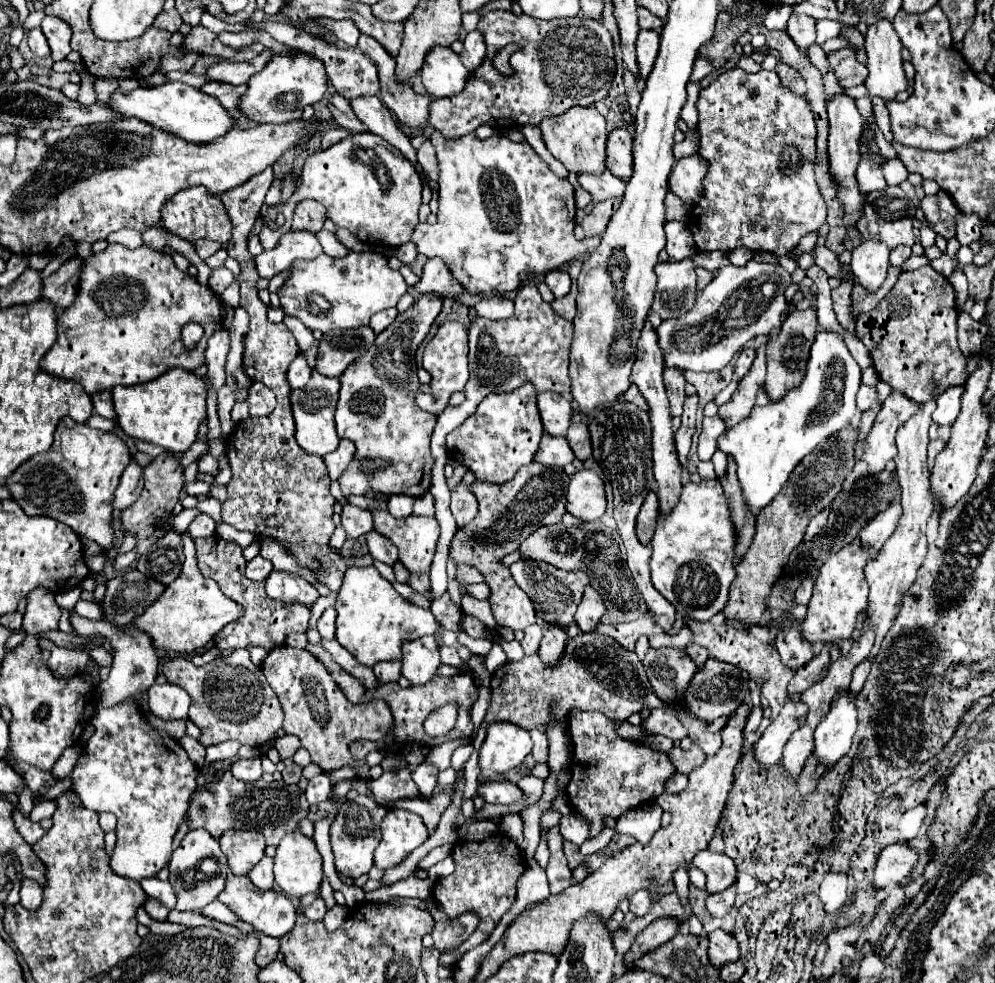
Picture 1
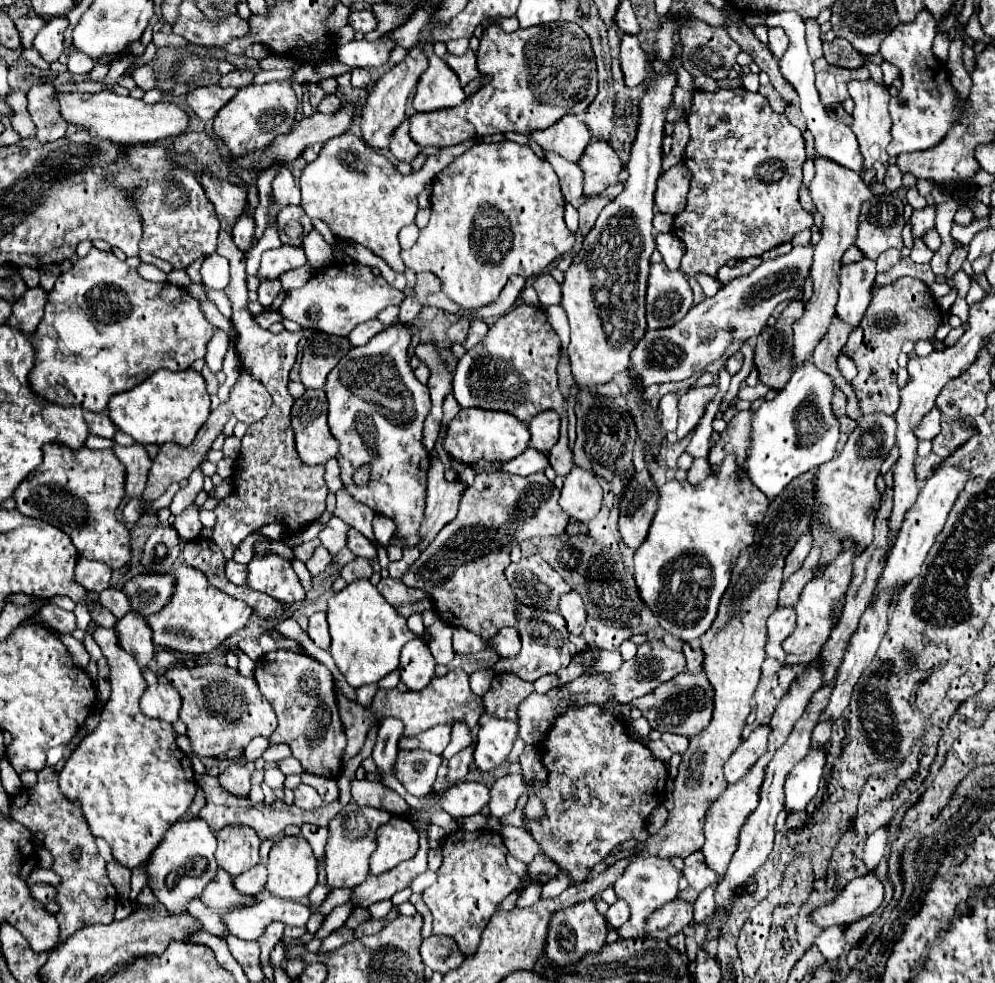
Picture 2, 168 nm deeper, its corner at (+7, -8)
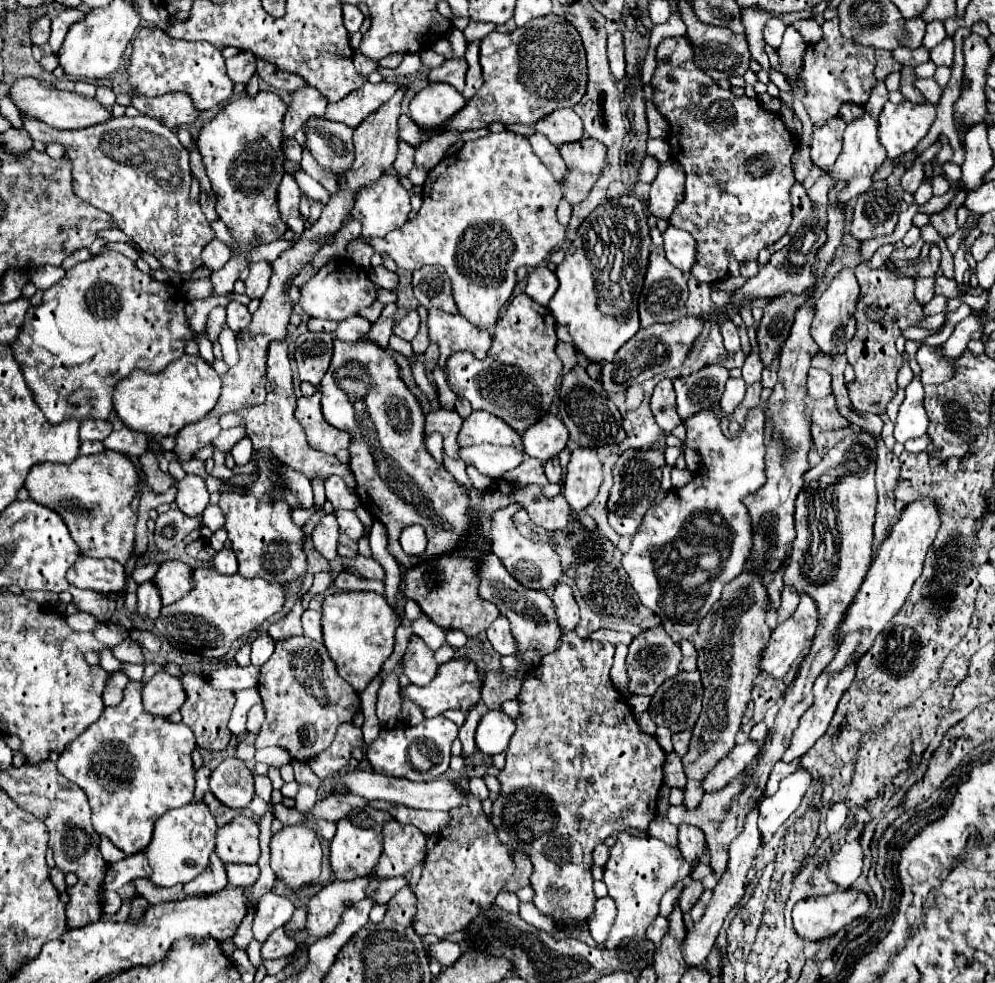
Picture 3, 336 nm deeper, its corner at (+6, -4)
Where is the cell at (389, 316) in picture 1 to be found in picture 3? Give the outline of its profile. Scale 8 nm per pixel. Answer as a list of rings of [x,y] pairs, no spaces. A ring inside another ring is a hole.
[[[352,316],[352,318],[346,318],[344,322],[340,322],[338,330],[336,330],[336,338],[342,340],[342,342],[356,342],[360,338],[364,338],[370,330],[370,322],[362,316]]]

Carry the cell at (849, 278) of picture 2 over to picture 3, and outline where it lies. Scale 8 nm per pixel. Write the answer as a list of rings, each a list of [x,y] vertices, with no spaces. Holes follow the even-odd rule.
[[[842,270],[832,284],[822,292],[822,296],[814,302],[814,320],[810,326],[810,334],[814,342],[820,346],[820,352],[826,356],[838,356],[844,354],[848,340],[854,336],[856,320],[852,318],[856,310],[856,302],[860,296],[860,286],[856,282],[854,270]]]

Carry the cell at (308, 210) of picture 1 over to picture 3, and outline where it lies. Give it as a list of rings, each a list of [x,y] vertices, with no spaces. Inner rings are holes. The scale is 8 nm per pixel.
[[[284,174],[280,188],[278,188],[278,208],[286,226],[296,232],[296,238],[304,230],[304,220],[298,212],[298,204],[300,204],[300,188],[292,174]]]

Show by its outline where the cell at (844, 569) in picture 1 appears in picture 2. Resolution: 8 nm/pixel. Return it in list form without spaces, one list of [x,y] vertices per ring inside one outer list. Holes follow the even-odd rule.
[[[851,546],[847,552],[839,554],[829,566],[827,570],[813,578],[801,592],[799,596],[799,602],[793,606],[795,610],[795,616],[797,616],[797,626],[793,630],[793,634],[787,638],[787,642],[783,642],[783,648],[787,652],[787,664],[811,664],[817,656],[819,656],[819,650],[821,646],[829,640],[833,628],[835,628],[835,620],[833,620],[833,612],[835,608],[843,606],[845,604],[845,598],[847,598],[847,590],[849,590],[849,584],[851,584],[851,578],[853,578],[853,560],[857,558],[859,554],[859,548],[857,546]]]

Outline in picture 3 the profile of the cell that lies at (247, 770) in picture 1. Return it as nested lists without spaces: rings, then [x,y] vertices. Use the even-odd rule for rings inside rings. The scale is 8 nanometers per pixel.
[[[226,758],[210,776],[210,792],[228,808],[246,808],[254,798],[254,774],[236,758]]]

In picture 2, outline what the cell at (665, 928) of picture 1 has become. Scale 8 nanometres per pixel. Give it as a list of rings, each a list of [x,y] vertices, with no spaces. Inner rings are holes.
[[[673,900],[647,918],[647,938],[667,940],[679,934],[693,922],[693,906],[683,900]]]

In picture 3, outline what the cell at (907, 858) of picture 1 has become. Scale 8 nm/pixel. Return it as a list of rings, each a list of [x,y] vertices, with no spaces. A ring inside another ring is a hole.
[[[844,890],[844,892],[834,892],[828,896],[818,896],[818,898],[806,898],[796,902],[794,910],[792,910],[792,924],[796,934],[802,940],[810,940],[810,942],[818,942],[824,938],[830,938],[832,934],[836,934],[838,930],[842,930],[844,926],[852,924],[856,918],[864,916],[870,908],[868,896],[864,892],[856,892],[856,890]]]

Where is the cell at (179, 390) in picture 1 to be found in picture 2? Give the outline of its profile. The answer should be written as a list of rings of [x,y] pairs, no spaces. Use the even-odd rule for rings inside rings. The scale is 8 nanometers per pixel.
[[[157,370],[147,378],[143,384],[135,386],[133,390],[115,394],[109,400],[107,412],[111,422],[125,434],[129,434],[137,444],[179,444],[189,446],[199,428],[207,422],[209,416],[209,394],[205,390],[205,380],[195,370],[171,372],[171,370]]]

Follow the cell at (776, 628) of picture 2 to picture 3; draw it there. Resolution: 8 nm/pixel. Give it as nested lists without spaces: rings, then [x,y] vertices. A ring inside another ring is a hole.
[[[784,586],[784,590],[782,590],[782,604],[780,604],[780,608],[776,610],[778,622],[788,620],[788,616],[794,614],[798,602],[800,602],[800,594],[796,594],[796,590],[792,590],[792,586]]]

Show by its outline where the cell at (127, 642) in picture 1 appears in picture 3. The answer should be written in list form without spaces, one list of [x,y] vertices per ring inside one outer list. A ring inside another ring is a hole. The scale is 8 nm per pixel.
[[[146,580],[138,586],[138,614],[156,620],[160,616],[160,608],[160,592],[156,590],[156,586],[152,586],[152,580]]]

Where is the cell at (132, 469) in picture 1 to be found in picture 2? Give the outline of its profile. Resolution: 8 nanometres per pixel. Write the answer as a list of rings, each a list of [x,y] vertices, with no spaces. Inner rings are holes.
[[[119,444],[113,446],[115,456],[125,464],[127,474],[125,474],[125,500],[131,500],[139,496],[145,488],[147,474],[151,468],[151,460],[141,444],[133,444],[129,448],[123,448]]]

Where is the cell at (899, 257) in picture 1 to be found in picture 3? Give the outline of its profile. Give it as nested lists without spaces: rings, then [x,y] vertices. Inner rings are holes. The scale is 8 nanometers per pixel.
[[[892,244],[880,246],[880,248],[874,252],[874,256],[870,258],[870,268],[884,268],[884,264],[886,264],[886,260],[890,258],[892,252],[894,252],[894,246],[892,246]]]

